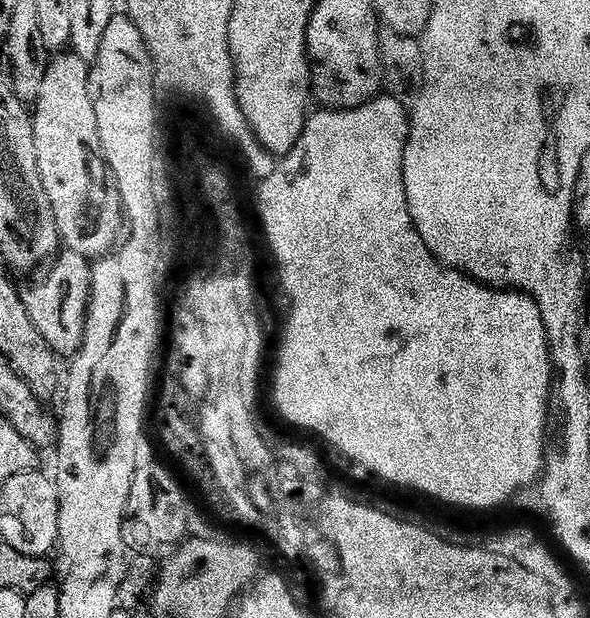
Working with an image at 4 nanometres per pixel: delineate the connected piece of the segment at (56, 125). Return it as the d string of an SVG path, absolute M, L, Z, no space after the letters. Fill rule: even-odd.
M58 53L51 59L54 60L49 60L44 73L44 85L40 85L40 93L32 104L38 180L42 182L41 192L48 204L48 210L54 224L58 226L59 236L65 241L69 250L87 257L94 257L105 252L111 246L109 243L117 237L120 207L111 192L110 196L104 188L94 187L94 183L98 183L102 179L98 170L103 170L104 160L92 146L98 140L98 126L96 125L96 113L92 109L92 97L90 96L90 67L87 60L81 59L73 53ZM94 211L96 227L92 230L90 226L82 225L82 223L87 217L92 216Z

